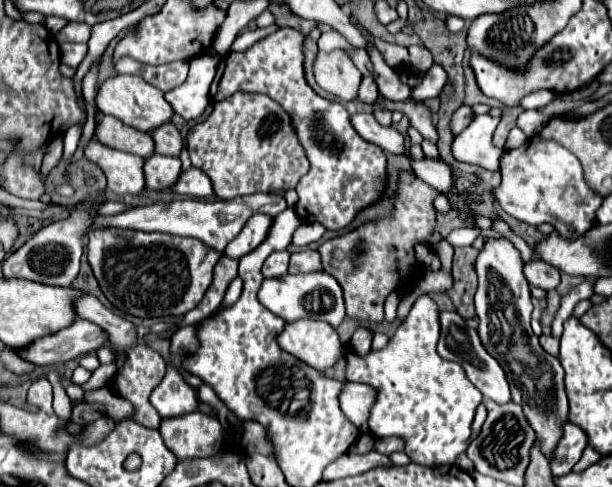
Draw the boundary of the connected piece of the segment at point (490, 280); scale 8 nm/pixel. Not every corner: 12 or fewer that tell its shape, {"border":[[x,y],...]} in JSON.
{"border":[[519,251],[477,255],[477,333],[551,461],[569,421],[565,371],[531,331]]}

